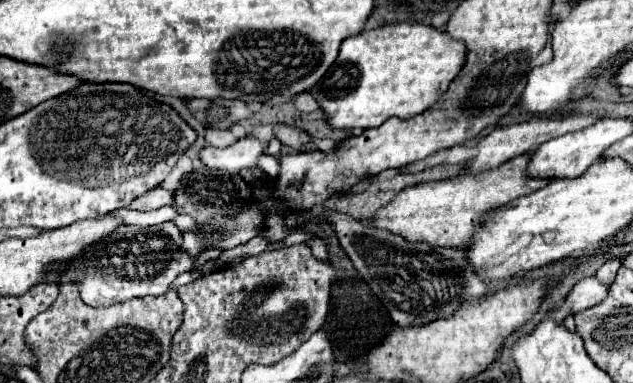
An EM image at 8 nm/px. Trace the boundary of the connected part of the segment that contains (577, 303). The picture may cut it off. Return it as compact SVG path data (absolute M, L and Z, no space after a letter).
M597 276L583 278L581 282L577 282L577 284L573 286L573 290L571 290L569 296L565 298L563 306L555 312L557 320L563 322L563 318L565 318L569 312L575 314L575 312L581 312L581 310L585 310L585 308L591 308L591 306L599 304L601 300L607 298L607 292L609 292L609 286L603 284L603 282L599 282Z

